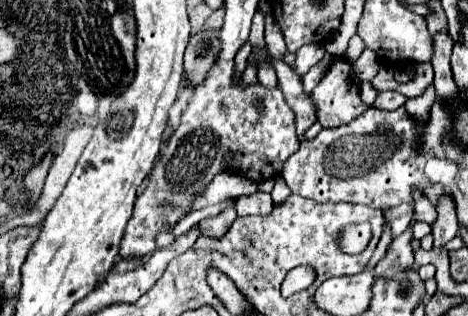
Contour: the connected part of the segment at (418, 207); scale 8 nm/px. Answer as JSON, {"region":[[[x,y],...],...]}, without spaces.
{"region":[[[414,189],[412,191],[412,197],[414,197],[414,221],[424,221],[424,223],[434,223],[436,219],[436,209],[434,205],[428,203],[428,197],[420,191],[420,189]]]}

